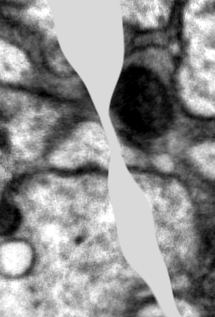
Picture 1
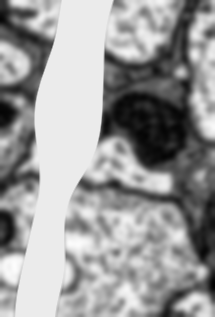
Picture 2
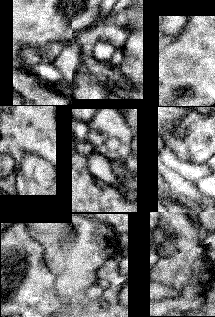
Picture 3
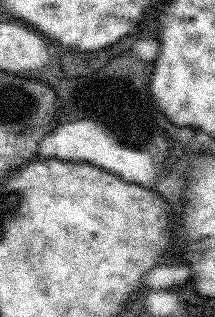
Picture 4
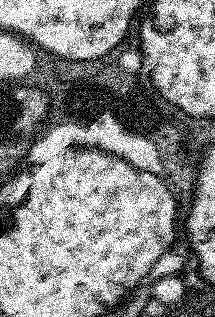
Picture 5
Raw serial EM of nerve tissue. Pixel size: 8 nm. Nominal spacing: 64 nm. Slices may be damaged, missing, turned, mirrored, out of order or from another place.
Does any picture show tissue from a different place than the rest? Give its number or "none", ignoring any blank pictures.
3

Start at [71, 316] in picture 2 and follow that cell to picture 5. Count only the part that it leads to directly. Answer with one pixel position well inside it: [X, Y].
[67, 226]

